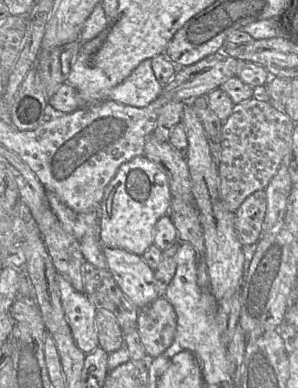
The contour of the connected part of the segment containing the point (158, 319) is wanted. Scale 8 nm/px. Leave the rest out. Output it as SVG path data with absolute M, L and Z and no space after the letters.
M164 296L139 309L137 329L149 359L160 356L172 344L176 317L173 306Z

